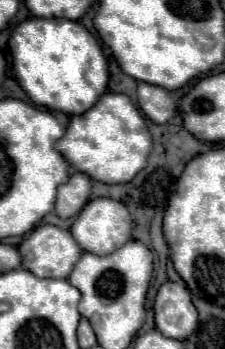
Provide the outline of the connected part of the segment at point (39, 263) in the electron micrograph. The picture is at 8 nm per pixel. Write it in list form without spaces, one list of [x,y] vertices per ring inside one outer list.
[[[50,224],[34,228],[22,240],[18,250],[22,254],[22,268],[46,278],[68,278],[82,256],[70,230]]]

